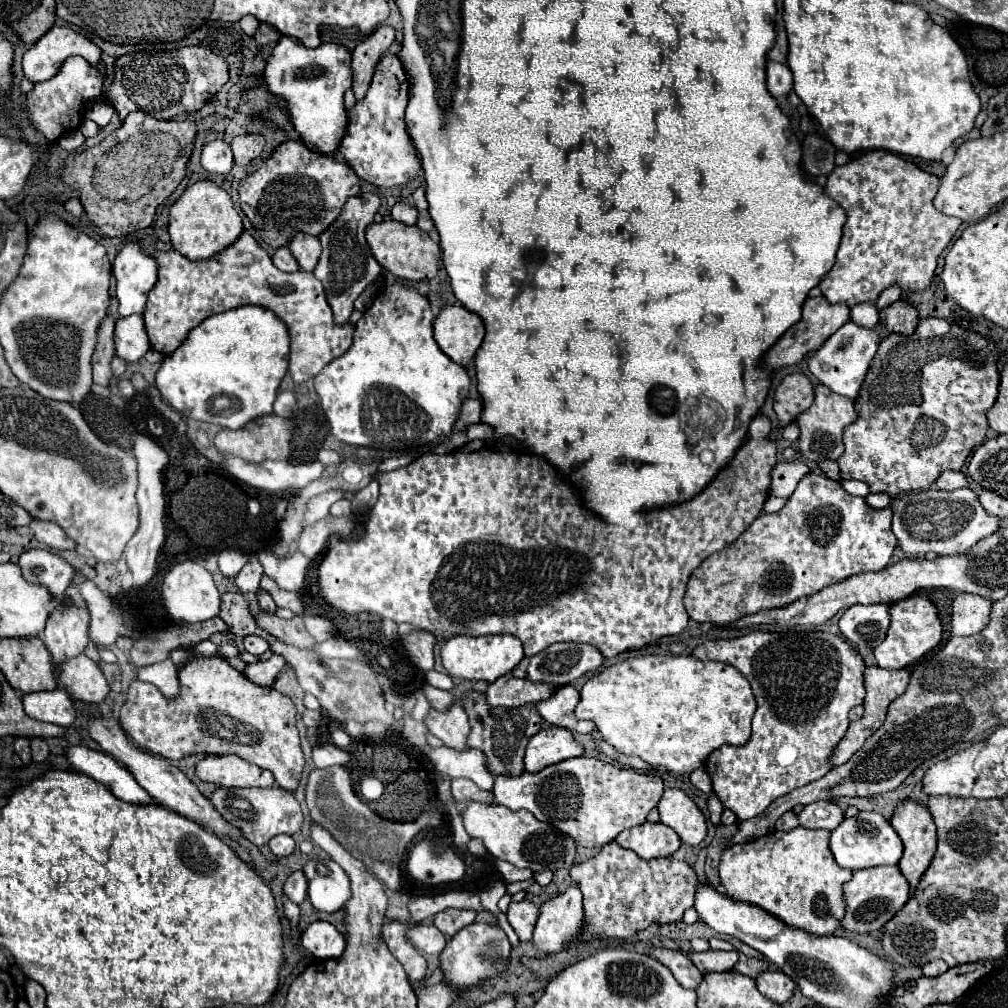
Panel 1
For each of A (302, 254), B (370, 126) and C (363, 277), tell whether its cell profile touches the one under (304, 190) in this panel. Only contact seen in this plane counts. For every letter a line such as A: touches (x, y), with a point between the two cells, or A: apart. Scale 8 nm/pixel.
A: touches (303, 233)
B: touches (351, 168)
C: touches (339, 212)

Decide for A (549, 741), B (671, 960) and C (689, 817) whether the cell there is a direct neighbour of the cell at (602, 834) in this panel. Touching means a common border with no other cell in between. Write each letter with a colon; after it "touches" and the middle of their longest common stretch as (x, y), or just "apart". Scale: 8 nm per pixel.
A: touches (553, 763)
B: apart
C: touches (659, 798)

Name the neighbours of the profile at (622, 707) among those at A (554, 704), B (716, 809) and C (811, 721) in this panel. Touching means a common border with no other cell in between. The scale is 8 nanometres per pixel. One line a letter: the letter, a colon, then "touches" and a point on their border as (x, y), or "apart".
A: touches (577, 717)
B: apart
C: touches (752, 694)

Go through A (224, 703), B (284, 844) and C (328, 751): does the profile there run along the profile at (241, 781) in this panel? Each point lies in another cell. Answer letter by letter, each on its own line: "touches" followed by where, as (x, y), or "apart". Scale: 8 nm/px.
A: touches (247, 761)
B: apart
C: apart

